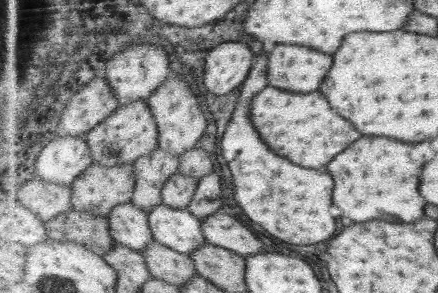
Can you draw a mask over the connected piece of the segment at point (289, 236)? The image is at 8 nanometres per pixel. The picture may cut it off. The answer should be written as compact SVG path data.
M263 53L254 65L249 81L242 85L235 115L227 126L222 142L222 155L231 163L237 185L237 199L247 215L261 223L267 231L295 245L315 245L331 239L337 233L337 217L331 213L335 177L317 169L307 169L277 155L263 139L251 119L253 97L269 87L269 53Z

